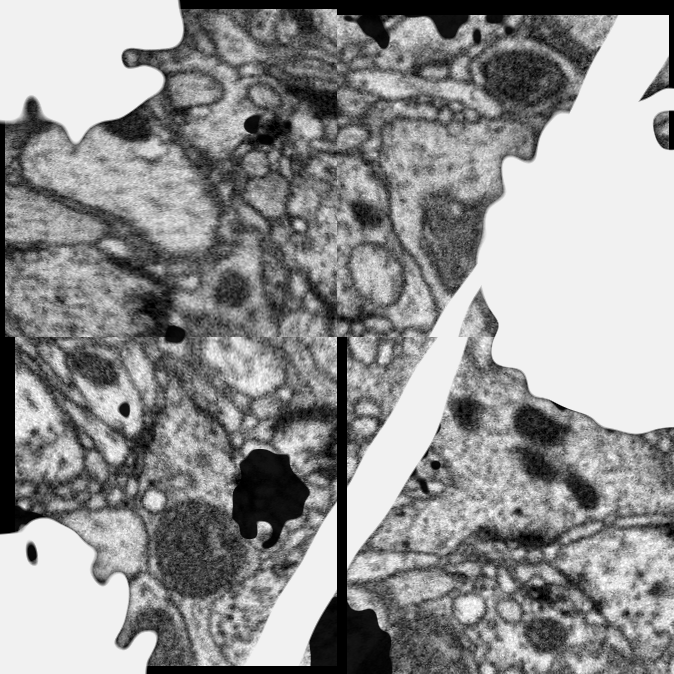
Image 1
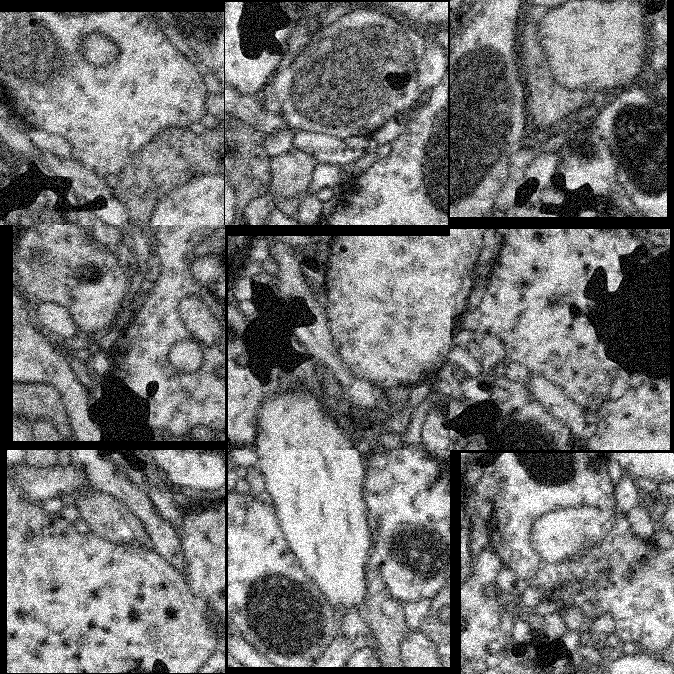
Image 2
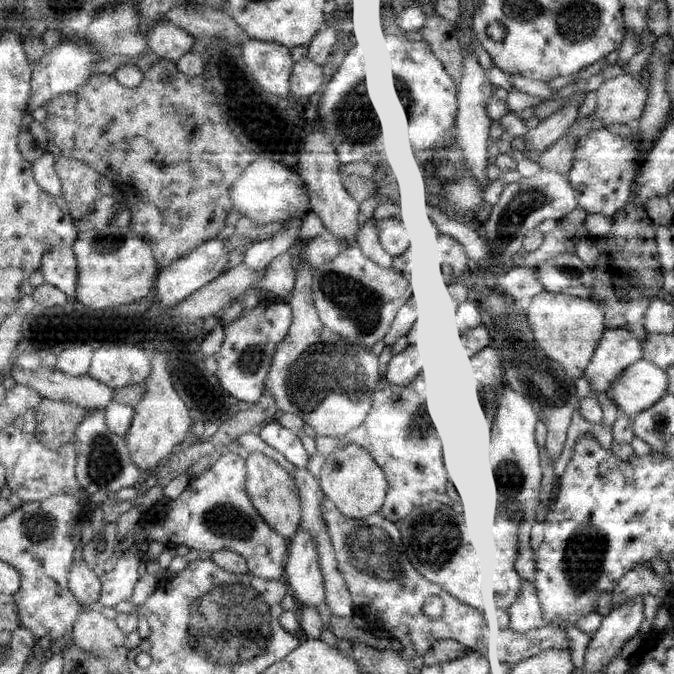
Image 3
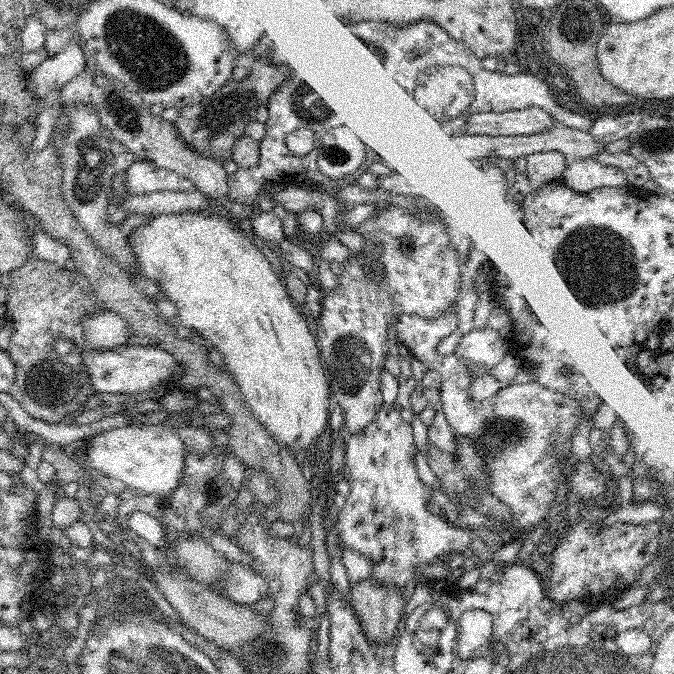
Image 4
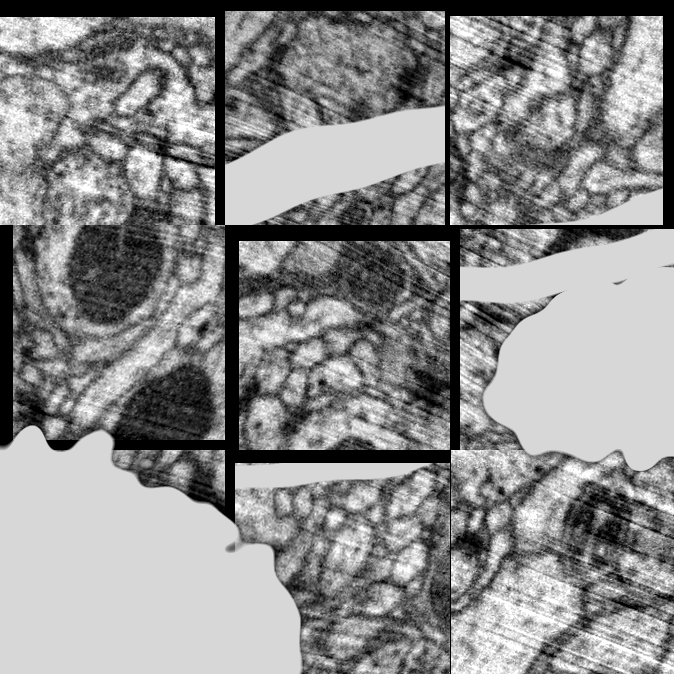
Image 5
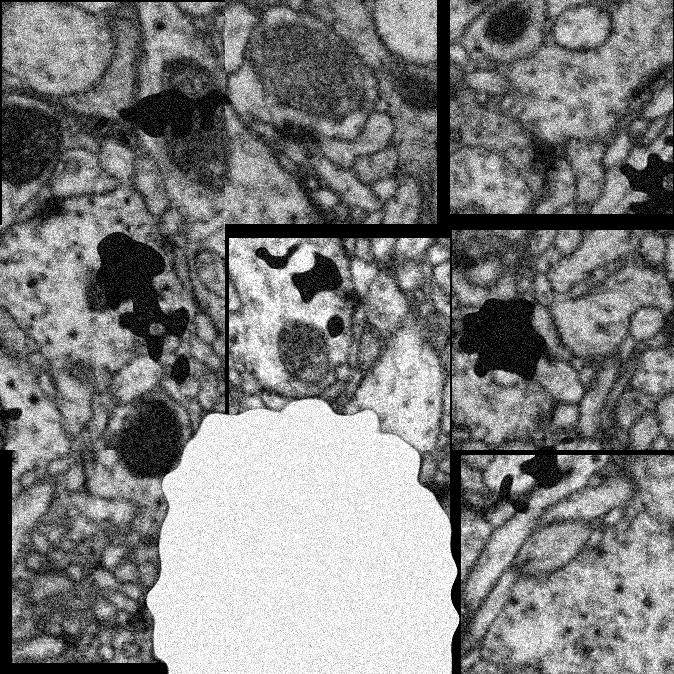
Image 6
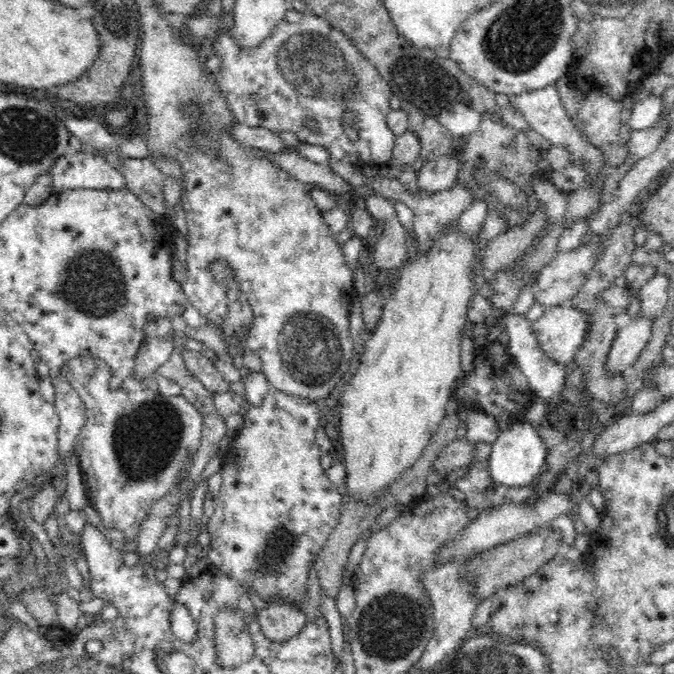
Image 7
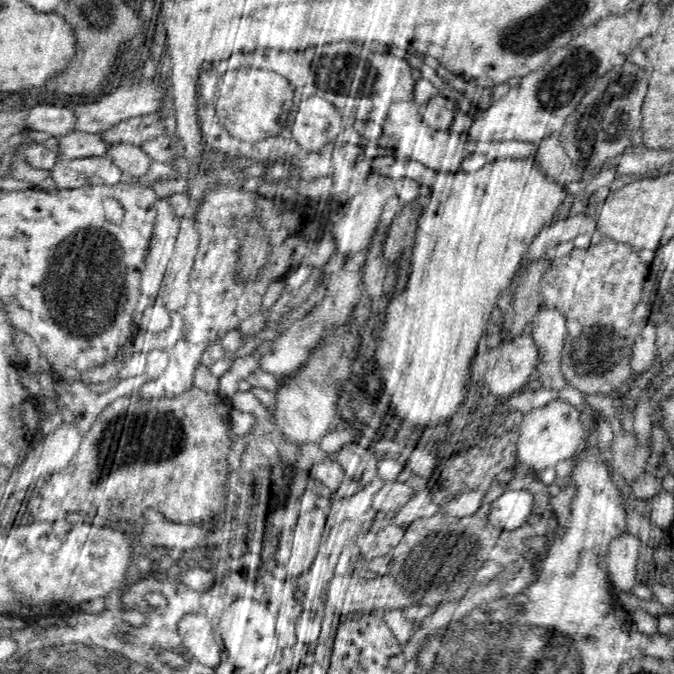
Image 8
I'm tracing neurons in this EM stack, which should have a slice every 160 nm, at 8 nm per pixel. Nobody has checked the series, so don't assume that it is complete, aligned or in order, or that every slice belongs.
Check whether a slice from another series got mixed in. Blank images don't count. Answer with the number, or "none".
3

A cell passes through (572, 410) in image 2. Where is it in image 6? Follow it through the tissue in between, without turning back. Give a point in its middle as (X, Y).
(143, 376)

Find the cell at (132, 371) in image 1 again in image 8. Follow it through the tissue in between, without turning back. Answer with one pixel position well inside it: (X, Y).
(550, 332)

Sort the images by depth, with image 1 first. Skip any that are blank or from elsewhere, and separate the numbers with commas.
1, 5, 8, 4, 7, 6, 2

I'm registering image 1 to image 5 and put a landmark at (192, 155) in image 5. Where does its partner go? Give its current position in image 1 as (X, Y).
(249, 160)

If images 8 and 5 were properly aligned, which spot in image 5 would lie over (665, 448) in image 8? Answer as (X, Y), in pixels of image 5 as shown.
(214, 456)

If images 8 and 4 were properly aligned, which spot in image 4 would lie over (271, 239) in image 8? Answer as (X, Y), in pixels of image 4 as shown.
(382, 258)

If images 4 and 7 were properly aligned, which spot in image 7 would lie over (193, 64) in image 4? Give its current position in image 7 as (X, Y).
(475, 42)

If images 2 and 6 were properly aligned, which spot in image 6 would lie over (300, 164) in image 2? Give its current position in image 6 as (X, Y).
(359, 161)

